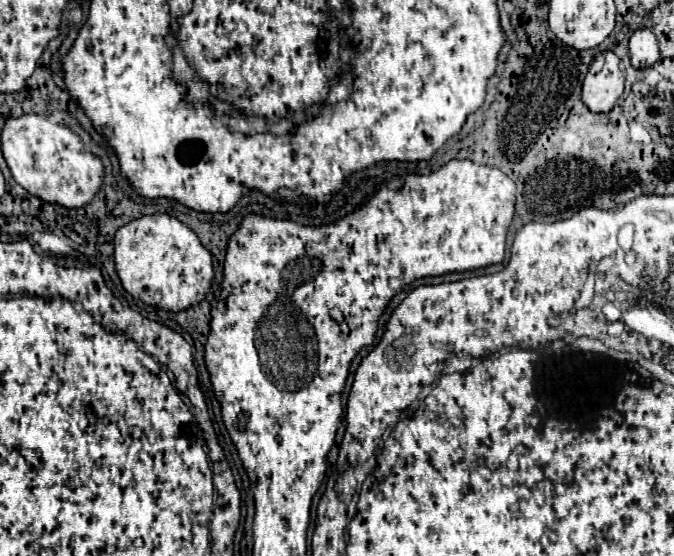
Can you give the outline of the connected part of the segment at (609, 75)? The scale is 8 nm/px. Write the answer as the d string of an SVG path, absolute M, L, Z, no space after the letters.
M604 51L594 59L582 85L582 101L594 113L608 113L624 91L624 69L616 53Z

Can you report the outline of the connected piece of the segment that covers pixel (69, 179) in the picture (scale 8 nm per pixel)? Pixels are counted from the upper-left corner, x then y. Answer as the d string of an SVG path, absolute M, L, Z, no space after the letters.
M46 115L8 117L2 127L2 153L12 177L30 195L68 209L78 209L94 201L102 189L104 163L102 157L84 149L80 137L58 123L50 123Z

